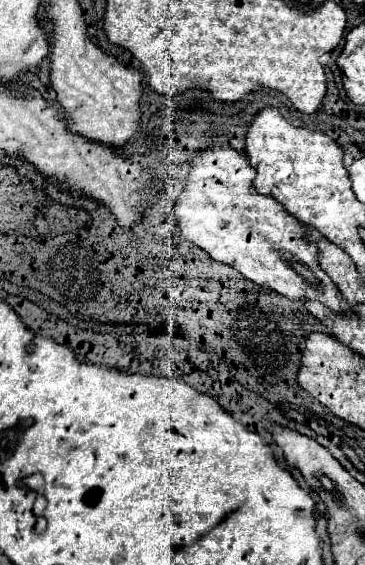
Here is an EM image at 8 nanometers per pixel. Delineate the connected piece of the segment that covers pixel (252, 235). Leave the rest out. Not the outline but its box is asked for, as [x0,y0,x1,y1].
[173,148,347,314]

